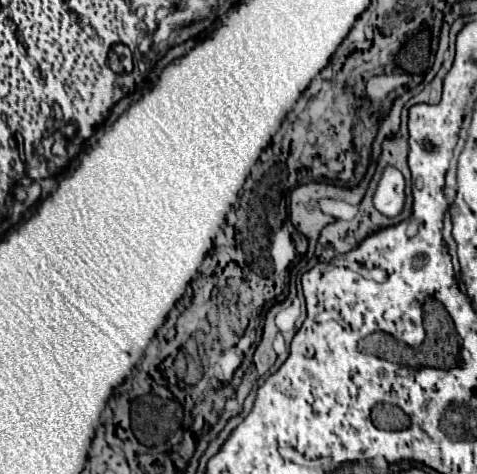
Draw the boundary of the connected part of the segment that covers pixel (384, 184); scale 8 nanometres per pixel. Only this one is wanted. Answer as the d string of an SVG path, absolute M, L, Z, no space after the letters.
M391 166L385 168L377 192L373 196L373 202L383 216L395 218L401 214L405 206L405 178L397 168Z

